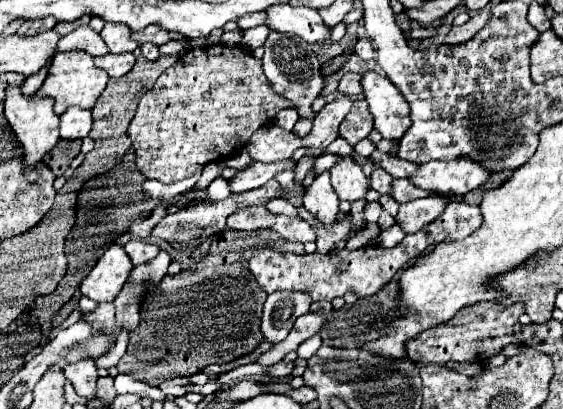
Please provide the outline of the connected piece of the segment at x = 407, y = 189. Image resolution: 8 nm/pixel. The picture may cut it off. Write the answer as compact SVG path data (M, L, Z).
M395 178L393 180L393 198L403 204L403 202L411 202L415 198L425 198L425 196L431 196L435 192L429 192L425 194L421 188L415 188L407 178Z

